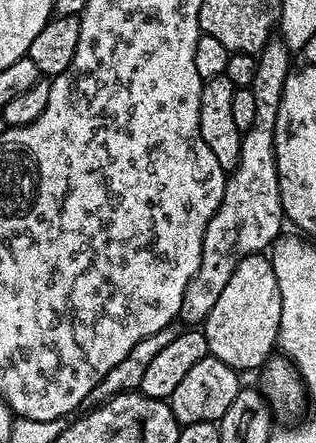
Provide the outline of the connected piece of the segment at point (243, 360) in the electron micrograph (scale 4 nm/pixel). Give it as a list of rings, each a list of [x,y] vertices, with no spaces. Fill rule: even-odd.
[[[257,254],[242,258],[238,270],[230,274],[230,282],[226,282],[218,302],[214,302],[214,310],[204,319],[202,331],[208,343],[208,355],[244,374],[251,368],[263,368],[277,347],[281,316],[282,297],[269,257]]]

